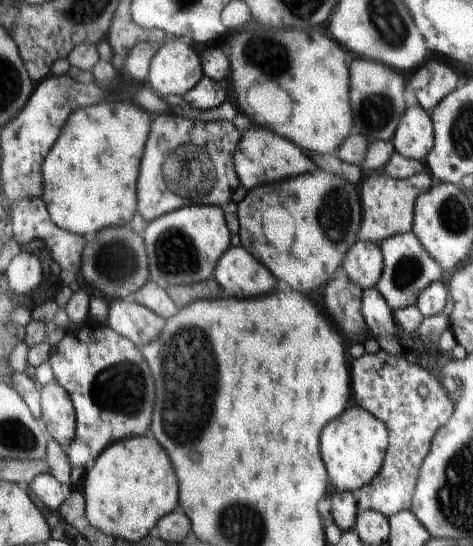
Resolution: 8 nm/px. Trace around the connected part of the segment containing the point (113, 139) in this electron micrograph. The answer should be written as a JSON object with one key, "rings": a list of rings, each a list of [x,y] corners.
{"rings":[[[125,101],[101,102],[71,112],[41,164],[42,197],[64,230],[84,237],[103,227],[125,225],[137,213],[137,177],[152,125],[148,111]]]}

